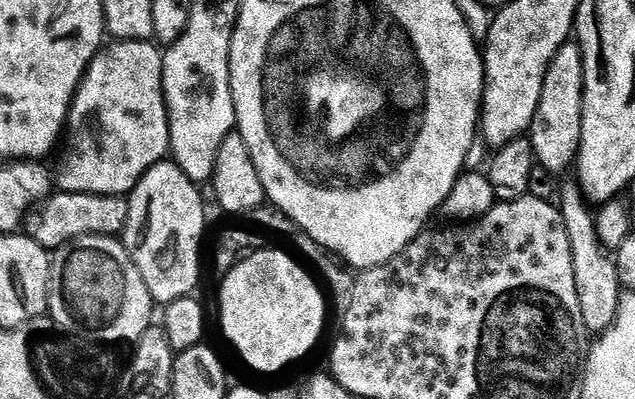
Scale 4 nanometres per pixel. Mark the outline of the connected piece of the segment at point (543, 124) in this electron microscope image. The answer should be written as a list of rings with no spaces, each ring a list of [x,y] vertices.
[[[569,41],[561,45],[558,53],[550,61],[538,109],[530,115],[530,142],[535,162],[539,166],[541,163],[552,175],[560,175],[567,167],[569,170],[575,164],[576,150],[580,147],[582,133],[583,92],[584,74],[580,44]]]

